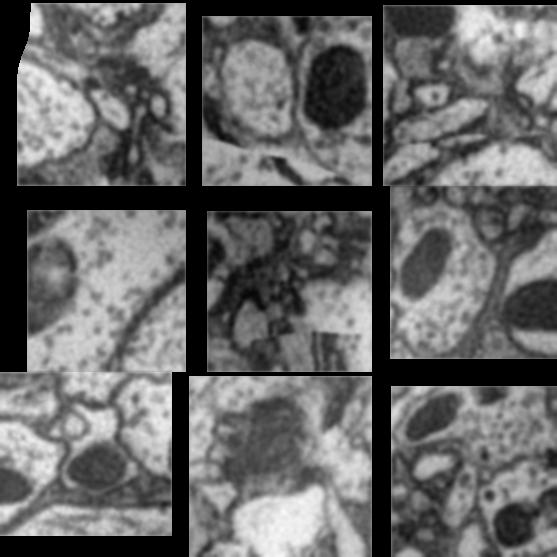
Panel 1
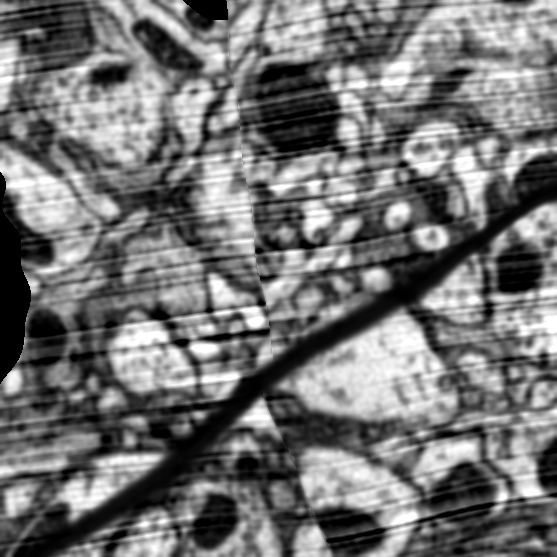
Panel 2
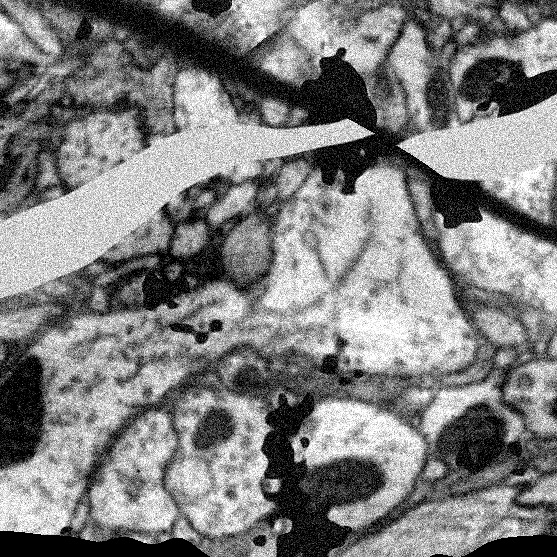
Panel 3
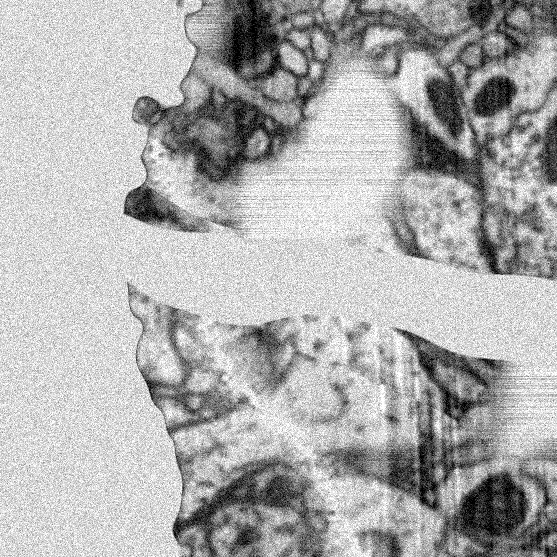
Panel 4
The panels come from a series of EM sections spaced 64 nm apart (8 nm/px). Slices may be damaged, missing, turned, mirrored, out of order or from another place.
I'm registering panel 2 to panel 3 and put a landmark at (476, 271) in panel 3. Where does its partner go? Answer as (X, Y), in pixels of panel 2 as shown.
(451, 311)

